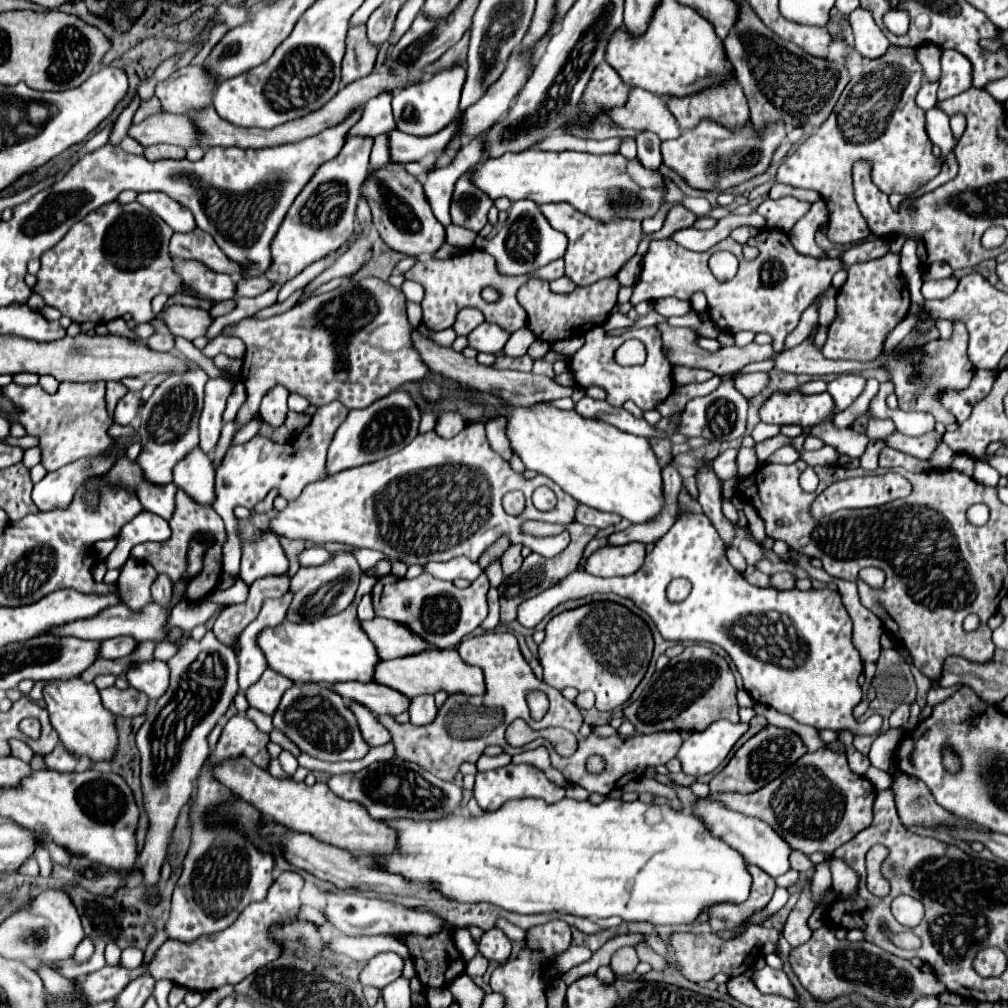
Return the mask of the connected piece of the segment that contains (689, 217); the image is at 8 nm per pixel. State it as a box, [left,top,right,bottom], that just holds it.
[645,205,695,239]

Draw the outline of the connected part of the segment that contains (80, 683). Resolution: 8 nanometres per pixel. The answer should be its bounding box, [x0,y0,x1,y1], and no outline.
[43,679,117,761]

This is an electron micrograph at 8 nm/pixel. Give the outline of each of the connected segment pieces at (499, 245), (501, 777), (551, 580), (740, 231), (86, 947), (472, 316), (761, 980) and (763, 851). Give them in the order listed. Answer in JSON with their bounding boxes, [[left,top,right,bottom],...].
[[477,201,567,275],[475,765,565,811],[497,521,597,623],[731,227,759,243],[75,937,93,963],[453,309,485,335],[753,967,795,999],[691,797,793,877]]

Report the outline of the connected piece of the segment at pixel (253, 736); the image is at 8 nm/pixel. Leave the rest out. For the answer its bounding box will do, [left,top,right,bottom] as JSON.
[209,713,271,769]

